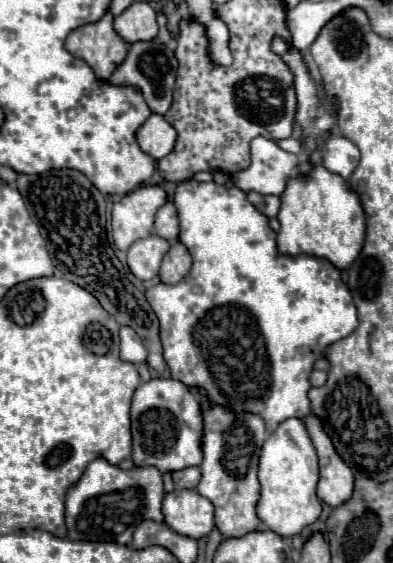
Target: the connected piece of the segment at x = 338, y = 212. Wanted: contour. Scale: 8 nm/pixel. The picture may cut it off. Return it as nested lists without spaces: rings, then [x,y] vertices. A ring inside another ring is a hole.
[[[320,151],[312,155],[312,163],[314,163],[312,175],[290,179],[286,191],[280,195],[282,199],[278,213],[280,231],[276,237],[278,253],[286,257],[312,255],[330,261],[336,269],[342,271],[352,265],[352,261],[358,257],[362,249],[366,229],[364,211],[358,195],[350,191],[348,183],[322,167]]]

